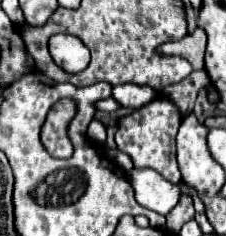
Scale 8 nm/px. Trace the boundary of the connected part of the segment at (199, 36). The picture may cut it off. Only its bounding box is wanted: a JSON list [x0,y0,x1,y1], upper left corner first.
[159,28,207,70]

